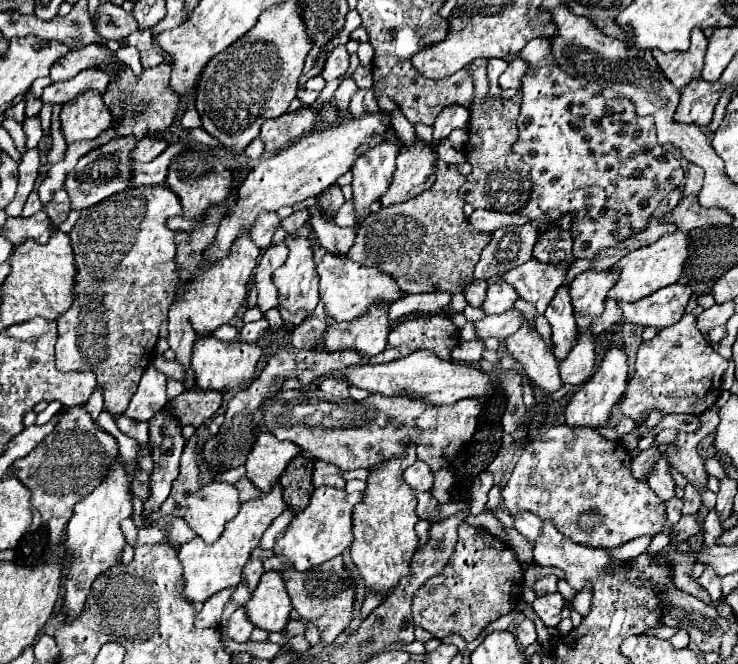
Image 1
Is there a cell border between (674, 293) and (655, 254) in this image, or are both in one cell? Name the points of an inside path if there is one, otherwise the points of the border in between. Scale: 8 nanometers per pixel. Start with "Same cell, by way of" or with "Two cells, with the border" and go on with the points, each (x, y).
Two cells, with the border (618, 303), (636, 302), (641, 300), (641, 298), (654, 294), (663, 286), (678, 283)

